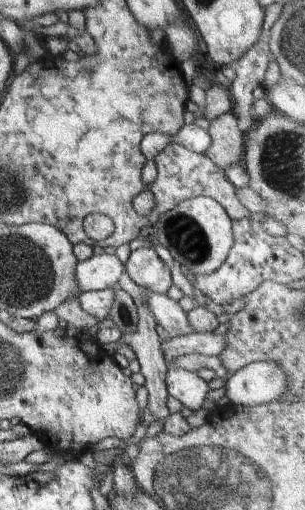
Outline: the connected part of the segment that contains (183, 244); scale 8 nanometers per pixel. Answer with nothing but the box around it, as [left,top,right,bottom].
[156,197,233,275]

